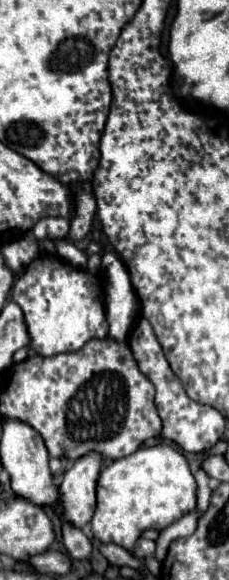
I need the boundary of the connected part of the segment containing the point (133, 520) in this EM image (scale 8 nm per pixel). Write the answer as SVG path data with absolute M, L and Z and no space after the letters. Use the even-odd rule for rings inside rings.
M157 443L153 447L141 447L101 469L97 481L97 509L91 527L99 541L113 541L131 551L145 529L163 531L195 509L197 481L185 455L171 445Z

